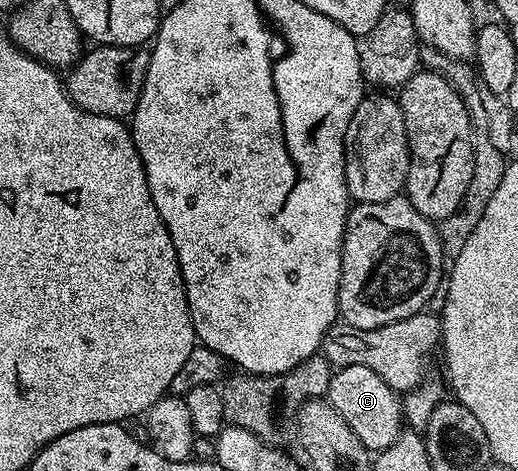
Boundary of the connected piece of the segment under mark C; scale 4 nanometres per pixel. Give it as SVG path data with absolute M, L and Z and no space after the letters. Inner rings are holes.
M343 367L337 369L329 378L327 386L327 400L335 411L347 421L347 426L359 437L370 451L380 451L391 447L395 439L401 434L402 398L371 367Z

